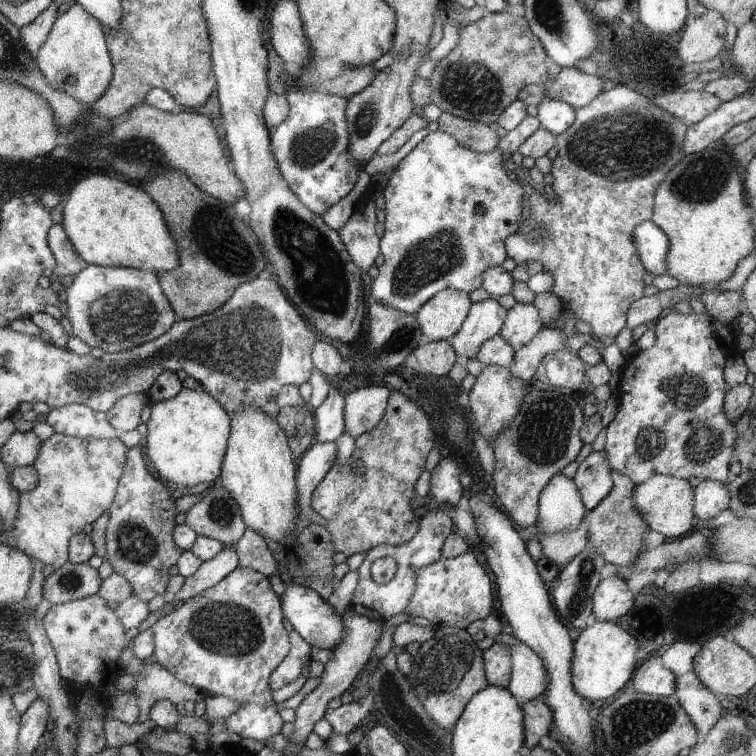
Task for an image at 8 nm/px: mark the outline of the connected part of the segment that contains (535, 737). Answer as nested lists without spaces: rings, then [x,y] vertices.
[[[541,700],[521,704],[521,710],[525,714],[525,746],[531,750],[551,732],[553,710]]]

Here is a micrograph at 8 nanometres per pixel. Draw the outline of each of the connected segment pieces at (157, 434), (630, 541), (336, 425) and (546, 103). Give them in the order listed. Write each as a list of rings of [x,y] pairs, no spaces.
[[[181,388],[177,396],[151,406],[147,436],[143,440],[155,474],[175,488],[213,484],[221,476],[223,458],[231,438],[231,418],[225,408],[207,392]]]
[[[611,470],[611,480],[613,486],[607,494],[605,500],[601,500],[601,504],[597,504],[589,514],[589,544],[595,546],[597,552],[601,552],[605,556],[607,562],[615,564],[615,566],[631,566],[637,556],[645,550],[643,546],[643,538],[649,532],[649,524],[645,522],[645,518],[641,516],[641,512],[637,512],[635,504],[633,504],[633,486],[635,482],[629,480],[629,476]]]
[[[331,386],[327,398],[319,408],[315,408],[313,418],[315,418],[315,442],[325,444],[325,442],[335,442],[343,432],[345,432],[345,396]]]
[[[543,100],[537,106],[537,116],[541,130],[549,130],[553,136],[559,136],[563,130],[571,128],[575,122],[575,108],[559,100]]]

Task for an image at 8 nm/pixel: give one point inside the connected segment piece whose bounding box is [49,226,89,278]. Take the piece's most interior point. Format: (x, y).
(69, 263)

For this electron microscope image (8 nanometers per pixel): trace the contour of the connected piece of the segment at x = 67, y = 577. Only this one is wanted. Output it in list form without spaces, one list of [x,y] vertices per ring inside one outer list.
[[[65,562],[65,566],[59,566],[51,576],[47,576],[43,584],[43,598],[53,606],[67,604],[97,594],[99,586],[101,580],[97,576],[97,570],[89,568],[87,564]]]

